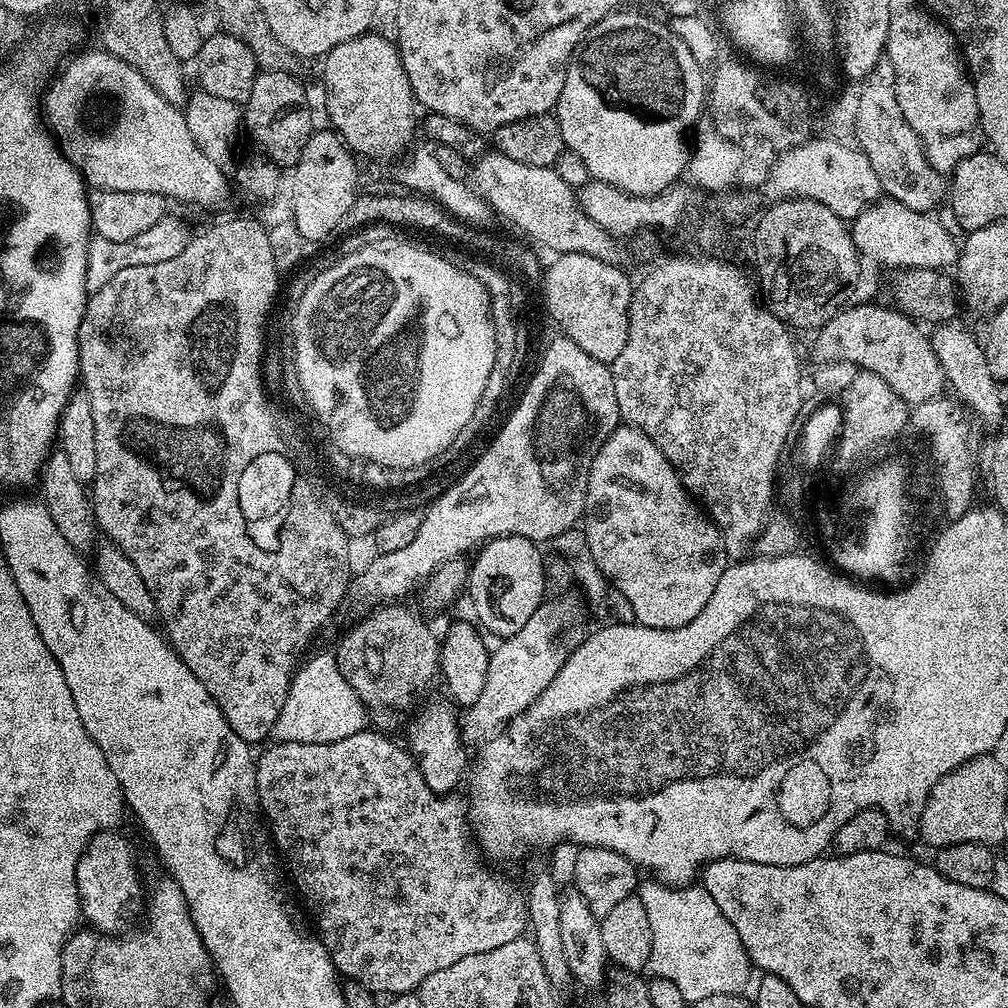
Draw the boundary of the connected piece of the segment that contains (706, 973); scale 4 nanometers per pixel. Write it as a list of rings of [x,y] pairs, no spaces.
[[[648,878],[645,884],[643,881],[639,885],[638,895],[642,906],[646,906],[650,930],[653,932],[653,948],[647,965],[652,976],[661,976],[674,982],[686,1002],[710,998],[710,994],[734,996],[745,991],[743,988],[748,984],[748,975],[754,972],[753,965],[742,946],[742,938],[738,938],[734,926],[726,922],[726,914],[718,910],[714,898],[706,894],[703,886],[669,886],[655,878]]]

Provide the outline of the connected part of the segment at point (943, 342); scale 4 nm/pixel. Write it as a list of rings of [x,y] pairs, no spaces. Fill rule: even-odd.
[[[956,322],[935,325],[930,332],[932,349],[934,354],[938,354],[938,362],[942,366],[950,392],[952,388],[951,395],[977,421],[980,419],[984,424],[996,424],[1004,416],[1004,400],[1000,397],[1001,385],[994,378],[994,374],[990,374],[990,365],[986,363],[983,343],[977,337],[975,340],[970,333],[959,328],[958,325],[959,323]]]

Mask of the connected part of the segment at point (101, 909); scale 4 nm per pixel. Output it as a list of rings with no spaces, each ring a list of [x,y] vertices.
[[[105,830],[92,835],[76,867],[76,885],[80,895],[80,910],[83,919],[85,921],[88,919],[92,923],[89,925],[97,932],[119,933],[123,929],[120,927],[123,926],[124,919],[128,916],[128,907],[131,906],[132,900],[140,896],[140,872],[136,869],[136,852],[120,830]]]

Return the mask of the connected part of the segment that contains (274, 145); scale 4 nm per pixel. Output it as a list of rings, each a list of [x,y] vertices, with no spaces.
[[[257,71],[254,90],[242,105],[242,124],[252,135],[252,140],[261,148],[263,155],[281,169],[291,169],[298,162],[306,142],[312,137],[312,108],[304,88],[295,80],[291,71]]]

